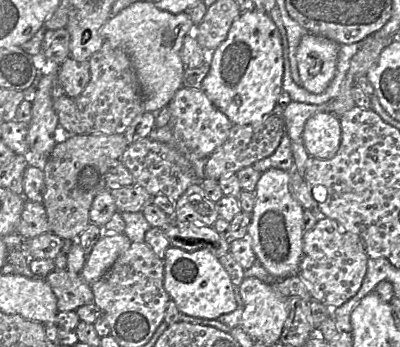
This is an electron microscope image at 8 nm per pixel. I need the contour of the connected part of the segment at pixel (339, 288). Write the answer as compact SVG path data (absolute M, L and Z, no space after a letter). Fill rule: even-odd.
M319 216L316 225L303 233L298 275L306 283L313 300L336 309L359 291L367 273L368 259L358 235L347 231L333 219Z

